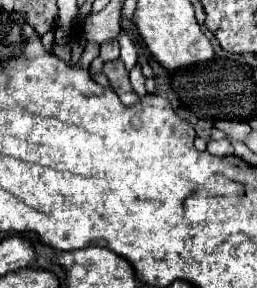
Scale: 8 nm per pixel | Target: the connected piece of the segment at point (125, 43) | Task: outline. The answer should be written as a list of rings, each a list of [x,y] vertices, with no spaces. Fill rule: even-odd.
[[[121,30],[121,34],[117,36],[117,42],[121,44],[121,60],[123,60],[125,68],[131,70],[133,64],[135,64],[135,52],[137,52],[137,48],[135,48],[133,40],[127,36],[125,30]]]

